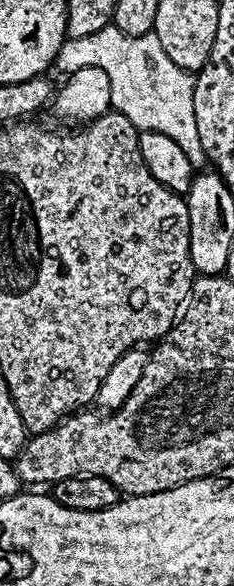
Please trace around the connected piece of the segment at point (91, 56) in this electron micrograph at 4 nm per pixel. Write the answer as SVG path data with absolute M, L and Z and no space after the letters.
M109 26L89 33L89 37L66 38L57 53L54 70L72 75L82 67L100 67L109 77L111 107L120 111L140 131L165 133L181 145L185 157L189 157L192 168L199 169L207 163L207 155L201 149L201 136L197 133L197 117L193 113L193 89L195 81L192 72L181 69L169 61L161 41L152 33L141 37L129 37L121 29Z

